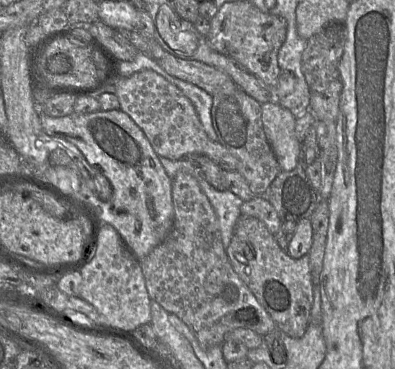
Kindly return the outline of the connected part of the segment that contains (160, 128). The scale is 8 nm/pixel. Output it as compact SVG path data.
M144 69L129 77L121 77L114 70L106 85L112 82L114 94L119 100L119 109L140 127L158 156L180 160L191 155L204 155L224 171L237 170L237 158L218 141L208 137L192 102L163 76Z

